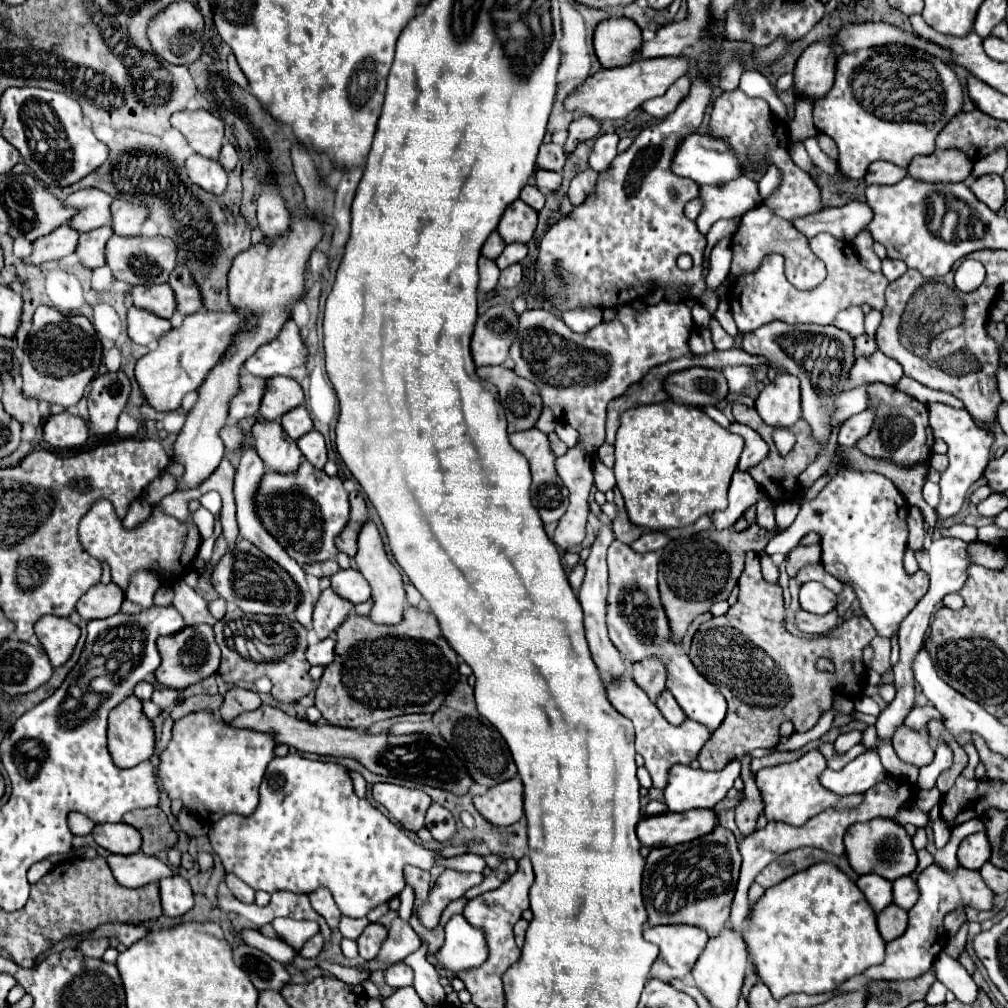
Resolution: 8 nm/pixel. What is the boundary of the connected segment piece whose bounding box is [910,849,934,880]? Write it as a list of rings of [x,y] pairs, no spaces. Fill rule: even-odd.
[[[925,849],[919,850],[917,852],[917,857],[918,857],[918,865],[914,872],[910,875],[912,879],[916,880],[920,873],[926,869],[928,866],[933,864],[934,860],[931,854],[926,851]]]

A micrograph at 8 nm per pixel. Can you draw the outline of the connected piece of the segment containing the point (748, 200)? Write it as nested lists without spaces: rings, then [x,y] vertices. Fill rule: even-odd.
[[[742,174],[724,186],[700,186],[698,198],[702,200],[702,212],[696,218],[696,224],[704,236],[716,220],[740,218],[748,210],[762,204],[756,180],[748,174]]]

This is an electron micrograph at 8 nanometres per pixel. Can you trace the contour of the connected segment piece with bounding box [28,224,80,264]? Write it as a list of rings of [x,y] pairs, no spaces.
[[[62,224],[48,236],[42,236],[40,240],[34,242],[34,252],[30,256],[30,264],[44,264],[50,260],[60,260],[72,252],[76,252],[76,242],[78,242],[80,232],[72,230],[72,226]]]

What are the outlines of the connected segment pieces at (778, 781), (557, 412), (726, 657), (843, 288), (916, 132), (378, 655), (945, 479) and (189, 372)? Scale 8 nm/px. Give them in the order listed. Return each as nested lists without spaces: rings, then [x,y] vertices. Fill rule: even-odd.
[[[812,750],[812,752],[804,754],[802,758],[788,762],[788,764],[780,764],[774,768],[762,768],[756,774],[756,786],[764,800],[764,816],[768,820],[780,820],[780,822],[786,822],[792,826],[802,826],[812,816],[820,814],[822,810],[826,810],[830,806],[840,806],[840,808],[858,806],[862,802],[862,794],[852,794],[852,796],[840,798],[818,782],[818,776],[824,772],[824,768],[826,768],[826,760],[820,754],[820,750]]]
[[[668,298],[660,300],[654,306],[646,306],[644,310],[634,310],[630,304],[618,306],[614,320],[598,324],[586,334],[572,332],[558,314],[548,312],[548,310],[526,310],[520,316],[518,334],[510,348],[510,358],[516,362],[514,372],[518,376],[534,382],[540,388],[544,406],[550,406],[556,418],[560,418],[562,422],[570,424],[572,428],[576,428],[580,432],[580,442],[556,460],[558,476],[564,480],[564,484],[570,490],[570,506],[568,506],[566,514],[560,518],[558,528],[554,532],[554,544],[560,546],[562,550],[572,550],[584,540],[586,518],[590,512],[588,494],[594,486],[592,468],[590,468],[592,454],[594,454],[594,450],[598,450],[604,444],[604,438],[606,438],[604,424],[606,424],[608,402],[618,398],[620,394],[624,394],[630,384],[640,382],[640,378],[644,378],[644,374],[650,368],[664,364],[668,360],[680,358],[680,356],[692,356],[692,352],[688,350],[688,336],[690,336],[692,324],[694,324],[694,320],[692,320],[692,314],[690,314],[690,308],[686,306],[686,302],[672,302]]]
[[[754,552],[746,554],[746,568],[738,580],[738,588],[740,588],[738,602],[724,616],[704,622],[700,630],[694,634],[694,640],[690,646],[690,658],[698,668],[698,672],[708,682],[712,682],[728,702],[728,714],[724,722],[720,724],[718,730],[712,732],[710,740],[704,744],[704,748],[698,754],[700,768],[704,770],[720,770],[734,756],[746,756],[750,750],[776,746],[778,728],[784,720],[790,720],[796,732],[810,730],[818,722],[820,712],[834,708],[836,694],[856,700],[866,688],[866,664],[862,660],[862,650],[876,636],[876,630],[866,616],[854,616],[842,622],[840,626],[836,626],[826,636],[818,636],[812,640],[804,640],[788,634],[782,624],[782,616],[784,616],[782,588],[776,582],[768,582],[762,578],[760,556]],[[820,656],[826,656],[834,662],[836,666],[834,674],[816,670],[814,664]]]
[[[818,234],[810,240],[812,252],[826,264],[826,280],[812,290],[794,288],[784,276],[784,258],[780,254],[764,256],[764,262],[756,272],[740,276],[728,290],[728,304],[734,314],[734,322],[742,334],[752,332],[772,320],[782,320],[788,324],[832,324],[834,316],[850,306],[868,304],[876,310],[884,308],[884,290],[888,280],[882,272],[866,270],[854,254],[854,248],[848,240],[832,238],[832,234]]]
[[[888,44],[872,50],[856,50],[856,54],[842,54],[838,58],[836,82],[826,96],[814,100],[812,118],[816,130],[836,142],[840,150],[840,172],[848,178],[862,180],[868,172],[868,166],[876,160],[888,160],[896,166],[908,168],[914,156],[932,154],[936,150],[936,134],[950,122],[952,116],[960,112],[962,100],[964,92],[952,66],[924,50],[904,44]]]
[[[410,604],[404,608],[404,618],[398,624],[384,626],[374,624],[366,616],[348,616],[346,622],[336,630],[336,636],[336,658],[330,666],[326,666],[316,688],[316,708],[334,726],[368,730],[374,722],[394,716],[414,712],[432,714],[442,706],[444,698],[460,678],[458,654],[444,640],[436,618],[430,612],[422,612]]]
[[[930,404],[928,410],[930,410],[930,428],[932,428],[934,436],[942,438],[948,444],[950,466],[940,478],[940,504],[936,506],[938,522],[944,522],[960,512],[960,506],[966,498],[966,490],[982,476],[982,472],[988,464],[988,454],[990,454],[990,446],[992,446],[994,438],[988,430],[980,428],[972,420],[972,416],[968,414],[966,408],[956,410],[948,404]]]
[[[202,310],[186,316],[182,326],[172,328],[168,334],[164,334],[158,340],[156,348],[136,364],[136,380],[144,392],[144,400],[158,412],[178,410],[182,398],[204,382],[204,376],[208,376],[210,370],[230,352],[236,334],[246,330],[248,324],[250,320],[240,316],[238,312],[212,314],[208,310]]]

